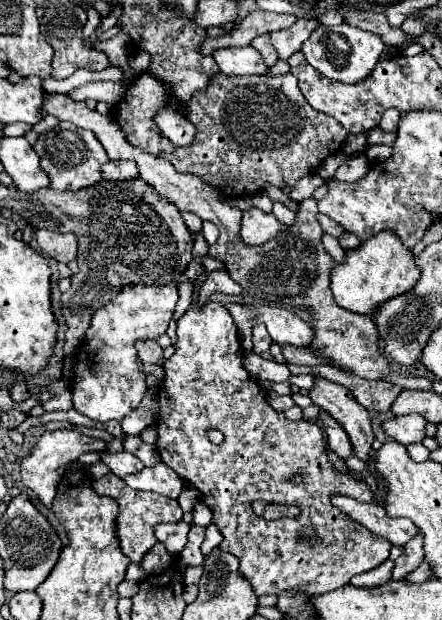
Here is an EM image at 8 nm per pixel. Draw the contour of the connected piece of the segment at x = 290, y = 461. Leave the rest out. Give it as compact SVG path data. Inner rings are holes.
M194 302L186 314L178 320L178 350L164 362L164 384L160 390L160 416L158 416L158 440L156 450L162 462L168 464L184 482L198 488L204 502L212 508L214 522L220 528L224 540L222 550L240 558L240 572L252 582L258 596L278 594L294 588L308 594L326 594L338 590L350 582L352 576L368 572L380 566L388 556L392 544L374 536L368 528L362 528L356 520L350 520L342 510L330 504L330 494L352 494L360 500L372 500L372 492L366 482L356 482L346 474L338 474L326 454L324 430L308 420L288 420L284 412L276 412L268 402L258 380L252 378L242 366L242 346L238 340L238 328L226 308L218 302L198 304ZM218 428L224 432L224 442L214 446L206 430ZM300 474L302 482L294 484L292 476ZM254 500L294 504L300 508L296 518L264 520L252 510Z

